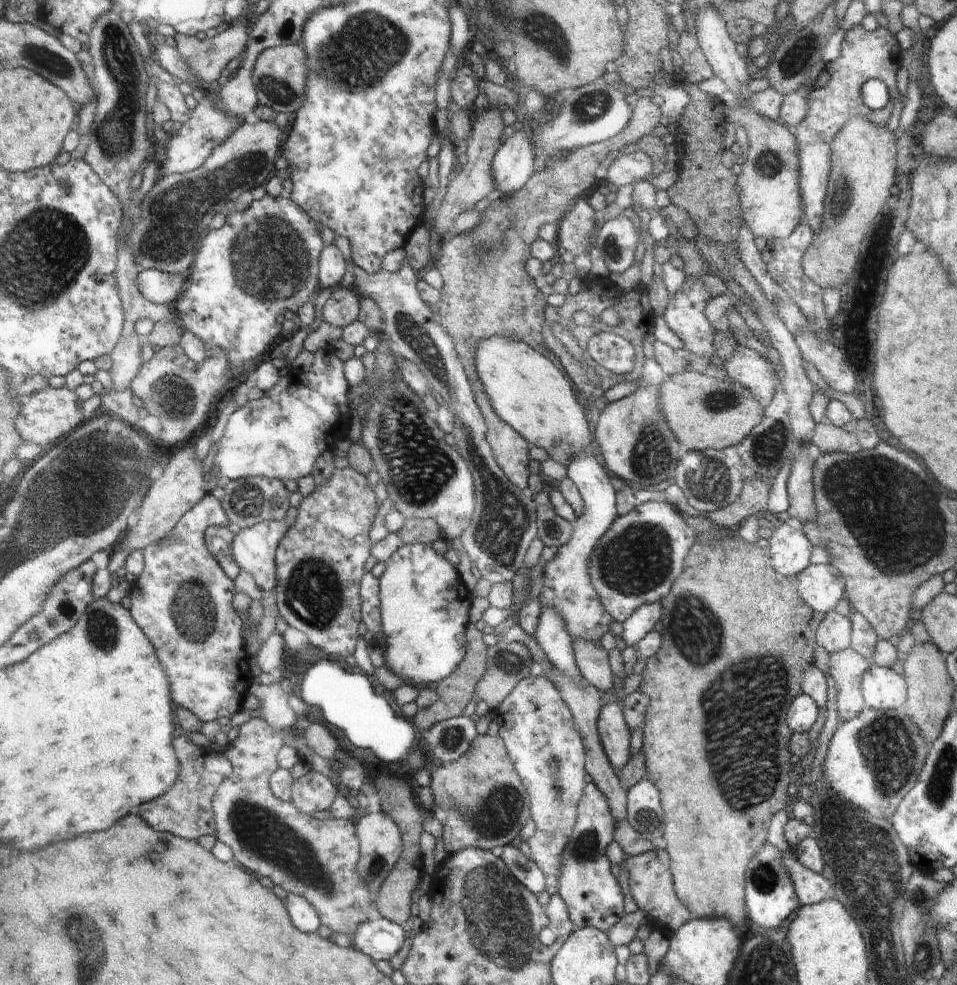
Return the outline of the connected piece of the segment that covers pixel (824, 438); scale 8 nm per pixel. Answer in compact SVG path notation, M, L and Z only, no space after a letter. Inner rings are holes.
M815 423L811 442L822 453L855 453L861 449L850 427L835 427L830 423Z

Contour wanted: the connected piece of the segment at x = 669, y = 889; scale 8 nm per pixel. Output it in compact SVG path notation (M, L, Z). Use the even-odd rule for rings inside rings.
M652 849L643 855L626 857L629 892L636 904L647 914L648 925L670 938L686 921L693 918L690 909L678 898L670 870L667 849Z

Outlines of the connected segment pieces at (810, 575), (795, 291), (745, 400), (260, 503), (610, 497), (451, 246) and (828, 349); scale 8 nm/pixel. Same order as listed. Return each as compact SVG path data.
M810 563L797 574L796 580L799 580L798 589L804 600L822 614L834 611L836 604L846 596L845 578L832 564Z
M804 221L791 232L787 239L768 239L764 255L768 272L772 278L790 295L790 298L800 307L804 316L811 322L812 330L825 329L830 327L830 320L827 320L822 301L822 289L810 280L802 268L803 254L808 245L812 242L813 230Z
M688 371L666 377L659 388L666 422L676 438L680 436L680 440L684 440L684 446L688 451L722 450L737 446L762 422L764 416L764 406L759 403L754 393L729 379L717 379L710 374Z
M248 477L228 482L222 497L224 508L230 517L230 522L238 524L242 529L252 527L260 521L281 521L287 517L288 490L280 479L268 477Z
M595 451L578 453L567 464L567 475L575 481L576 488L582 493L584 510L574 522L570 540L563 547L559 547L559 554L554 560L547 562L548 572L544 572L544 588L538 597L542 610L544 607L554 607L561 612L572 640L576 637L599 644L607 634L606 630L613 616L604 608L591 580L590 560L599 540L618 518L618 492Z
M637 91L626 96L628 106L631 110L631 117L625 124L625 127L612 138L605 141L583 146L565 157L558 157L548 161L542 166L536 168L535 174L528 179L528 182L511 197L493 197L493 202L484 212L480 212L480 221L476 226L461 234L454 234L445 237L440 242L440 259L436 261L436 267L444 280L440 299L433 306L440 318L440 324L448 331L453 338L455 349L464 367L466 376L469 378L472 390L474 391L475 401L481 410L482 416L487 424L486 440L492 449L494 458L502 472L510 479L510 482L521 488L524 492L528 489L528 462L530 462L529 450L532 445L520 433L517 433L508 423L504 422L491 404L487 392L479 379L477 370L476 354L480 344L493 336L506 337L519 340L528 344L529 347L536 349L536 352L543 353L544 356L552 354L550 348L545 342L543 336L543 325L545 322L546 298L544 294L534 286L532 278L524 270L524 262L530 258L530 246L539 238L538 231L542 226L548 223L558 223L563 216L569 213L574 207L576 198L590 190L597 181L596 169L600 162L610 154L612 150L620 150L625 144L637 142L639 138L650 135L654 128L658 126L660 120L660 108L646 98L646 93Z
M812 330L794 336L803 360L812 363L826 384L838 392L856 389L854 373L844 361L843 354L832 344L823 343Z

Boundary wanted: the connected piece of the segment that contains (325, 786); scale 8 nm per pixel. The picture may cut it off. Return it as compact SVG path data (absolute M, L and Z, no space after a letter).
M314 769L294 780L291 802L308 815L328 810L336 796L336 788L326 776Z

